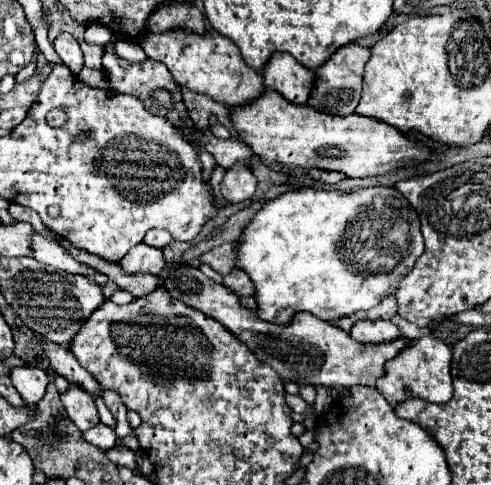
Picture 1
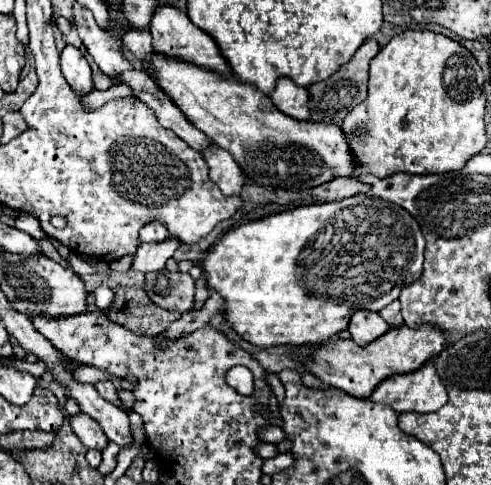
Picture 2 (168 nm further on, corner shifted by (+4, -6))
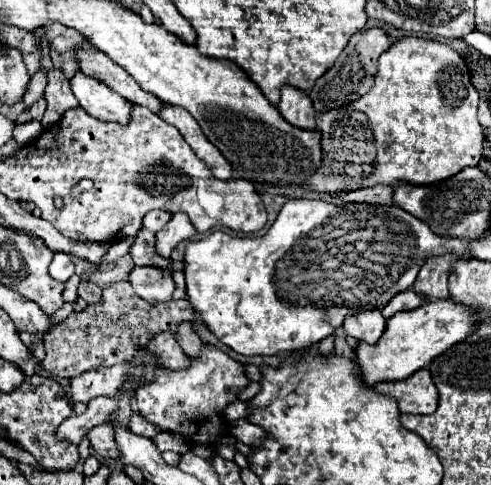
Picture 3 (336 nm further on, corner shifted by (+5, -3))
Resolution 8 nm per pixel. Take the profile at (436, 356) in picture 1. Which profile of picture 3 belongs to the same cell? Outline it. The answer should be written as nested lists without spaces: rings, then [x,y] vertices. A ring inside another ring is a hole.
[[[419,369],[403,381],[377,383],[373,391],[379,395],[391,395],[397,401],[401,413],[431,415],[439,403],[439,391],[427,369]]]

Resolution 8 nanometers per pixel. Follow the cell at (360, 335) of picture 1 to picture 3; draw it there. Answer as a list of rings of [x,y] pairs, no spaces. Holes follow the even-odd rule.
[[[369,309],[363,313],[349,315],[343,323],[343,329],[347,335],[351,335],[359,341],[375,345],[377,339],[381,337],[383,329],[385,329],[385,319],[383,319],[379,309]]]

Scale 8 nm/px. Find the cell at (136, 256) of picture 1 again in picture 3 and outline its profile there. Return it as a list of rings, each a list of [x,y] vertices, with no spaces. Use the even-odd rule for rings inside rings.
[[[175,213],[171,217],[171,221],[155,235],[157,237],[155,249],[157,249],[157,253],[161,257],[169,259],[171,251],[177,247],[177,243],[181,243],[181,241],[185,241],[185,239],[189,239],[193,235],[195,235],[195,229],[193,229],[189,217],[183,215],[183,213]]]

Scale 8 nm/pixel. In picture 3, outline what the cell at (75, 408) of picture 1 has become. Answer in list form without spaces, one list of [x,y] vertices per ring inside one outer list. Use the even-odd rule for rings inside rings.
[[[111,423],[95,425],[95,429],[91,429],[91,433],[87,433],[87,439],[91,441],[91,447],[95,449],[95,453],[97,453],[97,455],[113,457],[113,459],[119,455]]]

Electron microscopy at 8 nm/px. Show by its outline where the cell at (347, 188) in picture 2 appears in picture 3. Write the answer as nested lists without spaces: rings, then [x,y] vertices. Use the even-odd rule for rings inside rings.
[[[375,185],[375,187],[365,187],[365,189],[355,189],[355,191],[339,191],[333,195],[335,203],[377,203],[377,205],[393,205],[391,201],[391,187],[389,185]]]

